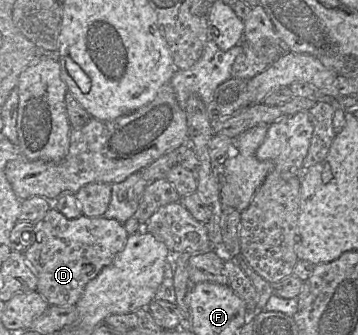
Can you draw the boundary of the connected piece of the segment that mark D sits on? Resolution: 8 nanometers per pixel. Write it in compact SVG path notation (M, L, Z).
M50 208L45 216L35 222L34 242L23 253L28 264L37 277L37 292L50 306L71 306L80 299L85 286L110 265L117 253L122 251L128 240L128 233L124 225L115 219L103 216L89 218L81 215L75 219L68 219L55 208Z

